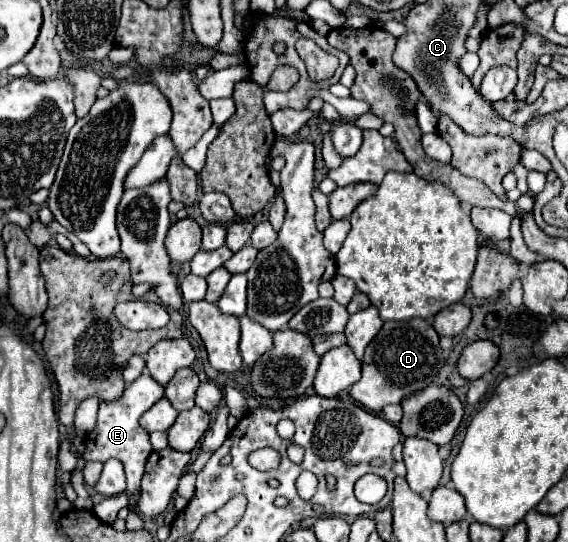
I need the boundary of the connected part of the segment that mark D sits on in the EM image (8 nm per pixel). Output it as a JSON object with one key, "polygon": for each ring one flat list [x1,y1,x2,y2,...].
{"polygon":[[427,319,411,321,387,321,375,339,367,345,361,359,363,375,359,383,351,387,351,397,365,405,373,413,381,413,389,403,401,403,401,399,431,385,433,377,445,365,439,335]]}

